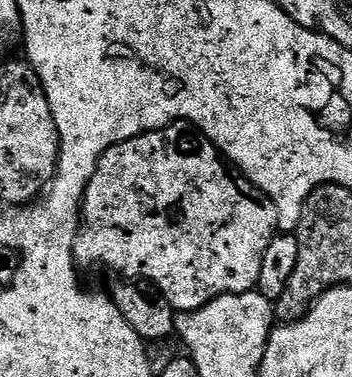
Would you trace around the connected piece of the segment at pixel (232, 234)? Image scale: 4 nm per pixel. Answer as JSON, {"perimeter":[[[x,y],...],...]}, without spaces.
{"perimeter":[[[177,122],[175,124],[168,124],[165,128],[158,129],[157,132],[144,132],[141,136],[135,136],[130,138],[126,142],[121,144],[116,144],[110,150],[106,150],[102,154],[102,158],[98,162],[96,167],[96,172],[90,178],[90,182],[86,186],[84,191],[84,204],[81,210],[80,216],[80,229],[77,230],[77,240],[74,242],[73,254],[75,256],[75,261],[81,269],[92,268],[95,264],[105,264],[112,272],[117,272],[120,275],[120,278],[123,278],[128,282],[145,282],[144,280],[149,280],[152,284],[157,284],[160,287],[159,295],[163,299],[170,302],[173,313],[176,314],[187,314],[190,312],[197,312],[199,308],[205,308],[211,300],[216,300],[219,296],[229,296],[230,294],[238,294],[239,292],[251,292],[257,287],[260,283],[260,275],[262,274],[262,258],[266,254],[266,250],[270,246],[270,242],[278,234],[278,210],[274,206],[274,202],[266,194],[262,194],[262,190],[258,190],[254,185],[252,185],[245,176],[237,174],[229,165],[226,163],[223,156],[220,155],[220,151],[213,146],[206,137],[203,136],[199,128],[193,128],[191,124],[187,122]]]}

